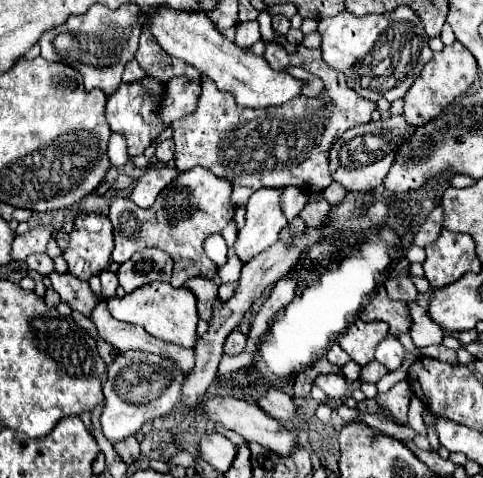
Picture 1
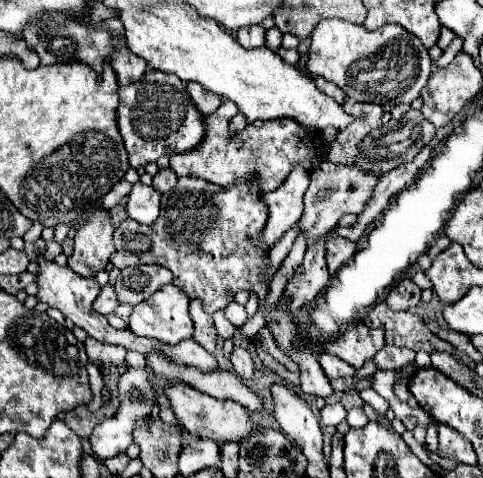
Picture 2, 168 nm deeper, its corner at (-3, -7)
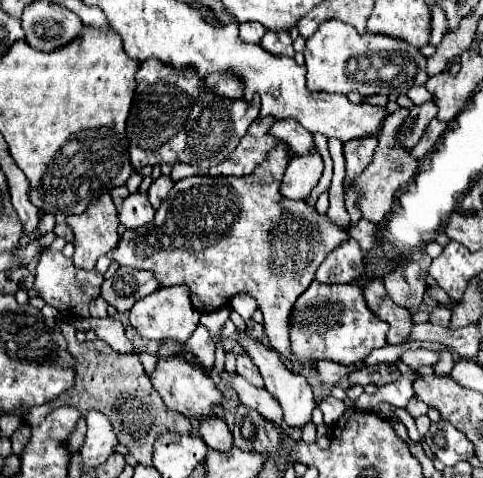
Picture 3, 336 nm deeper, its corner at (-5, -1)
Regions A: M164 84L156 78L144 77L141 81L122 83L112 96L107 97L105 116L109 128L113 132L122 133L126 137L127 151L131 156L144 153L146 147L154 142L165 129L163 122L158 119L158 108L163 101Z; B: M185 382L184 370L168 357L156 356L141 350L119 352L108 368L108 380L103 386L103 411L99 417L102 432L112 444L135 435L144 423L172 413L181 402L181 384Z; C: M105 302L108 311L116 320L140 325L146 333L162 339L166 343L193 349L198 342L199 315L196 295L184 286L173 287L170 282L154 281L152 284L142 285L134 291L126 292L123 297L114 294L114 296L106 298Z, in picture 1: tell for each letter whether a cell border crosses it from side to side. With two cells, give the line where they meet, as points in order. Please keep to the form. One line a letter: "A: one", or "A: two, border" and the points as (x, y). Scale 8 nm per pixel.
A: one
B: one
C: one

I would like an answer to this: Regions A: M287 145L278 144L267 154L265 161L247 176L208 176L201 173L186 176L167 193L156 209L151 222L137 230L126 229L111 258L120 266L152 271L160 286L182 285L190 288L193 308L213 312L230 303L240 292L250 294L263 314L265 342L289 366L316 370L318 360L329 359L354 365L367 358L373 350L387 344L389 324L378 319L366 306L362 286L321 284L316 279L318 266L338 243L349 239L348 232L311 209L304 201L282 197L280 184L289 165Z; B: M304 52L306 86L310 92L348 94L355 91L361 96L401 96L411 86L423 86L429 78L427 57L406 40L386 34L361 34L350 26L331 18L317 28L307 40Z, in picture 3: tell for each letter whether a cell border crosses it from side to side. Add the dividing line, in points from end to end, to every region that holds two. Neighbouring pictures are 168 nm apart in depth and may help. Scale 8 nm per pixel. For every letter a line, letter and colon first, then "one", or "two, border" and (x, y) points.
A: two, border (316, 279), (296, 298), (289, 332), (292, 352), (303, 363), (311, 359), (316, 361)
B: one

